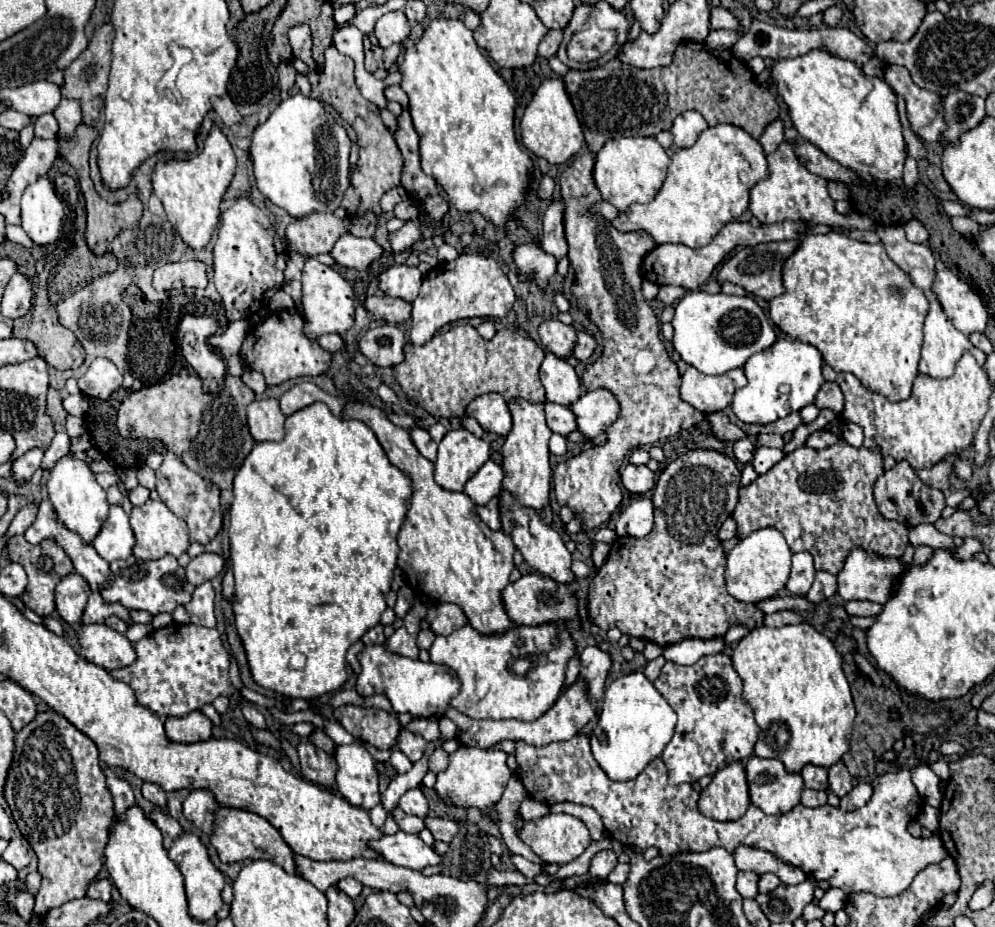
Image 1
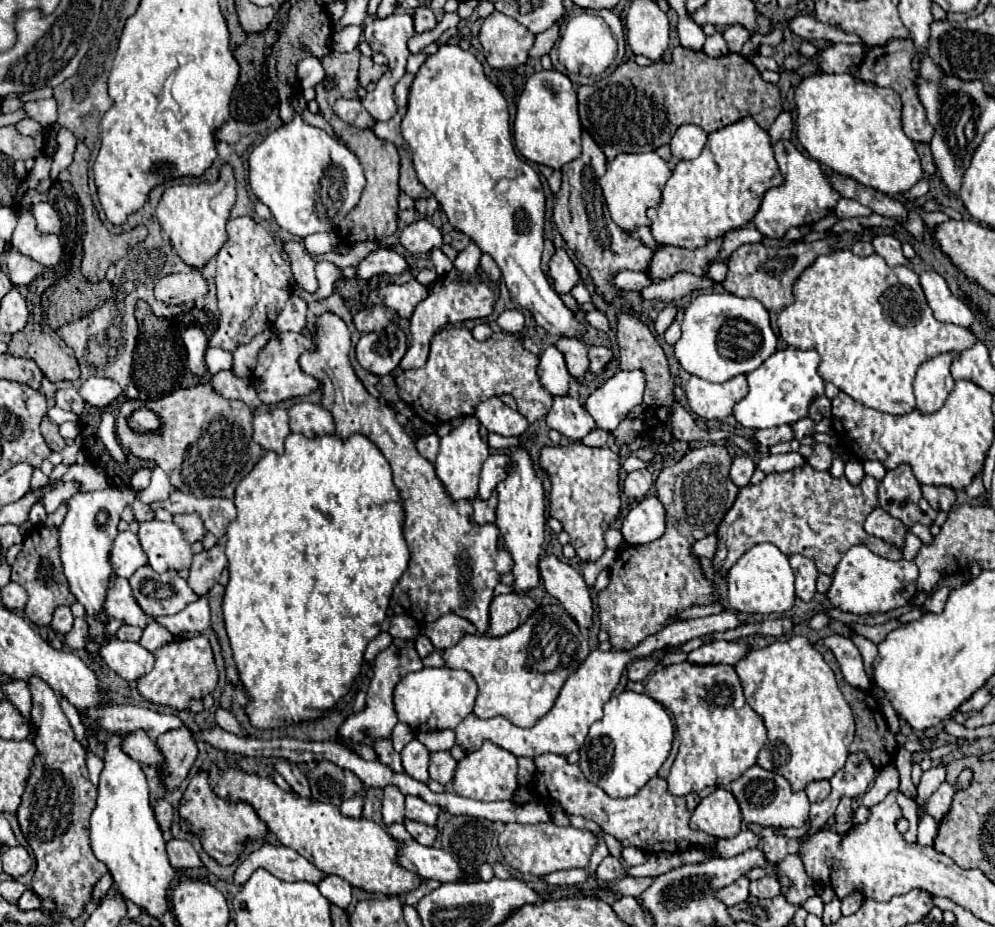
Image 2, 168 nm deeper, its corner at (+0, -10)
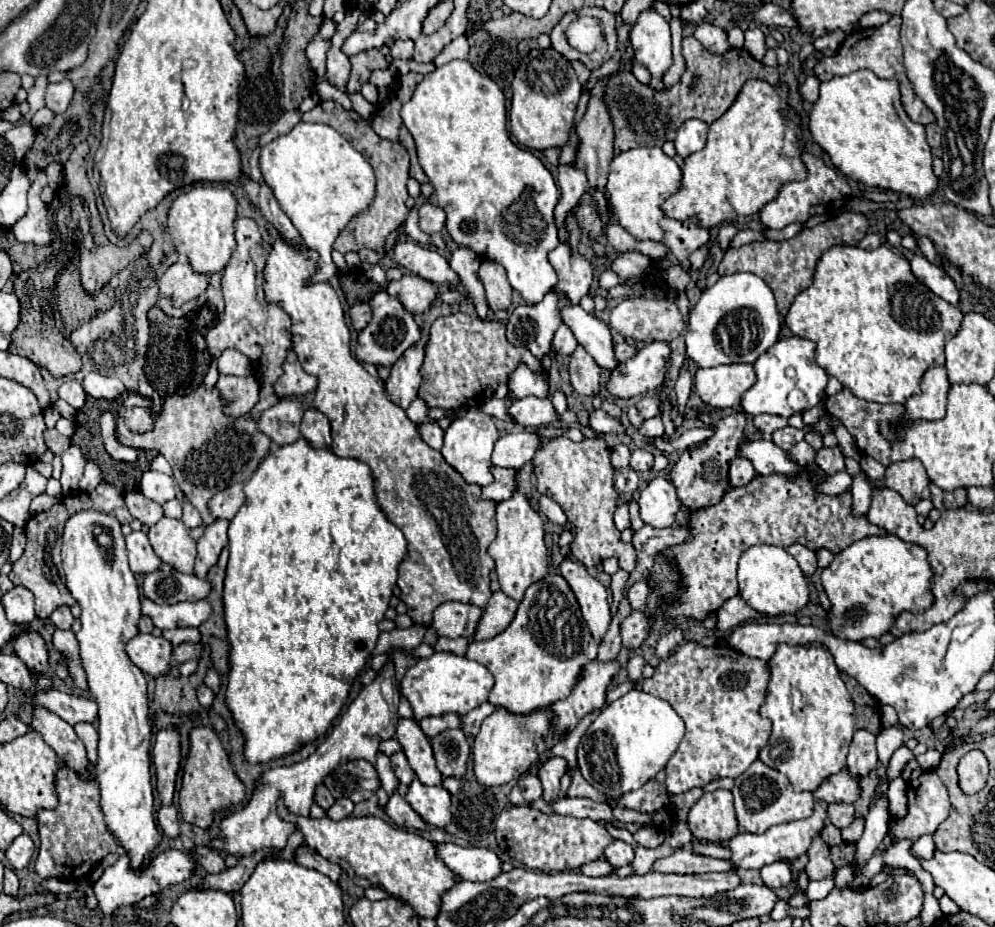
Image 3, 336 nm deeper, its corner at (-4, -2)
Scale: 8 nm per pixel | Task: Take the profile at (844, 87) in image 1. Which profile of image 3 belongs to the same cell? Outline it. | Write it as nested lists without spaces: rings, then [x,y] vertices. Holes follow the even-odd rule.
[[[858,70],[846,76],[836,76],[820,84],[820,98],[810,114],[810,132],[814,140],[830,154],[832,164],[844,176],[882,190],[910,196],[912,200],[928,200],[938,190],[938,178],[932,170],[932,152],[926,142],[924,126],[912,122],[902,108],[898,82],[882,80],[870,70]]]

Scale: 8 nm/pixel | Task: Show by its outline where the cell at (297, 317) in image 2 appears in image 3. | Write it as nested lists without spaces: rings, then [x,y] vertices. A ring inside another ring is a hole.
[[[300,122],[290,134],[272,140],[260,150],[260,170],[280,208],[300,232],[304,244],[320,254],[320,268],[310,282],[330,280],[336,274],[336,266],[330,258],[334,240],[374,198],[376,180],[372,166],[332,126]]]

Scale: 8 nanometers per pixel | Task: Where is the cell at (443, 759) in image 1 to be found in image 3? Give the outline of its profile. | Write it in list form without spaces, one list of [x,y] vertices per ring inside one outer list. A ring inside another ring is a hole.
[[[444,730],[430,738],[436,766],[442,776],[456,776],[462,778],[466,774],[468,758],[470,758],[470,744],[466,734],[458,730]]]

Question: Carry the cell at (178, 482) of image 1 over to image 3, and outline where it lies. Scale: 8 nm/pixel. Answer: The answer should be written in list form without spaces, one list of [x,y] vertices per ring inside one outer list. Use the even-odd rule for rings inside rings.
[[[184,502],[184,516],[182,516],[182,522],[184,522],[188,528],[202,526],[202,518],[200,518],[198,510],[196,510],[190,502]]]

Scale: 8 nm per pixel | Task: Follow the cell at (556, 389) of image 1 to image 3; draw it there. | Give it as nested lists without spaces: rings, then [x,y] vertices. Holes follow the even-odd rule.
[[[562,324],[562,326],[556,330],[556,334],[554,334],[552,346],[554,346],[554,350],[556,350],[558,354],[572,354],[572,352],[576,350],[578,342],[576,342],[572,330],[570,330],[566,324]]]

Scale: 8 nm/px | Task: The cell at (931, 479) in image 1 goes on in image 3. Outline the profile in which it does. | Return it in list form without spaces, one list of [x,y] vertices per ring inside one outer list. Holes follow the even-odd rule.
[[[958,488],[954,492],[946,492],[944,494],[944,506],[946,508],[962,508],[962,506],[966,506],[966,490]]]

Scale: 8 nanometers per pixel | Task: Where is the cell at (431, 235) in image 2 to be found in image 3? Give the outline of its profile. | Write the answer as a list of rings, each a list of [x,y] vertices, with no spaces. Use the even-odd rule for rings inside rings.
[[[424,202],[420,206],[420,228],[426,234],[440,232],[444,228],[444,222],[446,222],[446,214],[440,206],[434,206],[430,202]]]

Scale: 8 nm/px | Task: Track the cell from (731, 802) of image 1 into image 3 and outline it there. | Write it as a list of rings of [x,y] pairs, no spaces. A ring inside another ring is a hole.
[[[730,790],[706,792],[688,812],[688,828],[694,840],[728,842],[738,834],[734,798]]]

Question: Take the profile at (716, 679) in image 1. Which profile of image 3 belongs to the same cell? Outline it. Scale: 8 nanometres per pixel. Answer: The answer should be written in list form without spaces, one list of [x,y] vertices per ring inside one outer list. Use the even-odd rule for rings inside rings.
[[[690,640],[690,642],[680,644],[666,660],[660,660],[660,664],[658,664],[656,670],[654,670],[654,674],[642,682],[642,690],[648,692],[648,694],[652,694],[652,696],[656,696],[656,698],[662,698],[662,700],[670,702],[670,706],[672,706],[672,708],[678,712],[678,716],[686,722],[684,740],[680,742],[678,750],[674,752],[674,756],[672,756],[672,758],[668,760],[668,764],[666,764],[666,790],[668,790],[670,796],[688,792],[688,790],[692,790],[692,788],[696,788],[696,786],[698,786],[698,788],[704,788],[708,782],[718,780],[718,778],[738,778],[738,776],[740,776],[744,770],[748,770],[748,766],[758,758],[758,752],[766,746],[766,740],[768,740],[770,730],[772,730],[772,722],[768,722],[766,718],[762,718],[760,712],[758,712],[760,706],[764,704],[764,692],[766,692],[766,686],[768,686],[768,678],[770,678],[770,674],[768,674],[768,662],[766,662],[766,660],[758,660],[758,658],[750,658],[750,656],[746,656],[746,654],[740,654],[738,650],[732,650],[728,644],[702,646],[702,644]]]

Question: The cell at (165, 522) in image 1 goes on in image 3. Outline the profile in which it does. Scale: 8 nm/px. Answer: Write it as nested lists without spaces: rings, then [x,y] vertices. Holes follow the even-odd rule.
[[[162,518],[148,532],[156,556],[176,568],[178,572],[192,574],[196,560],[196,542],[190,538],[182,520]]]

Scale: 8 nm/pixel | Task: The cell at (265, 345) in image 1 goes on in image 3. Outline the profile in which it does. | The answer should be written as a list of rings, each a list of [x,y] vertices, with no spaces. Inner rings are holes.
[[[294,350],[288,352],[288,358],[286,358],[282,368],[284,368],[284,374],[274,384],[274,390],[280,398],[302,396],[302,394],[308,394],[316,388],[316,378],[304,372],[304,368],[300,366]]]

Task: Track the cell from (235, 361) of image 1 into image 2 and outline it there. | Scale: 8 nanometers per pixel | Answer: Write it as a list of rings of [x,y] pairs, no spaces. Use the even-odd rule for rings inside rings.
[[[226,370],[226,372],[218,372],[214,378],[212,378],[212,386],[214,390],[224,396],[224,398],[238,398],[242,402],[246,402],[252,410],[256,410],[262,402],[250,382],[250,378],[244,378],[244,376],[238,376],[234,374],[232,370]]]

